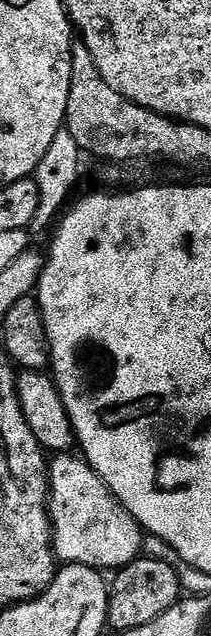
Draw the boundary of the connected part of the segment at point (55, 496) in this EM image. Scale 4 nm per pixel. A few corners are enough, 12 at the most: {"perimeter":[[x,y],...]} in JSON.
{"perimeter":[[84,458],[49,463],[62,564],[120,569],[143,532]]}

